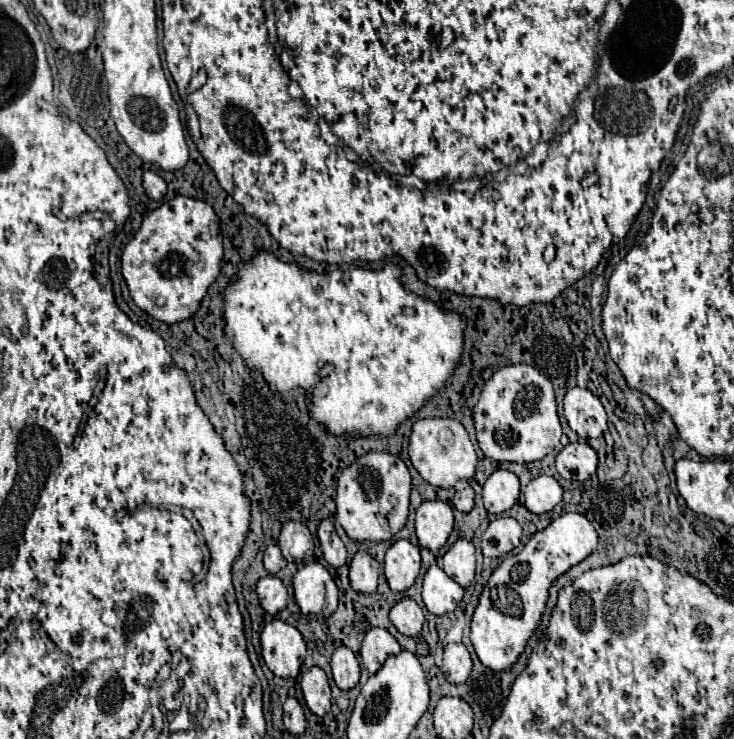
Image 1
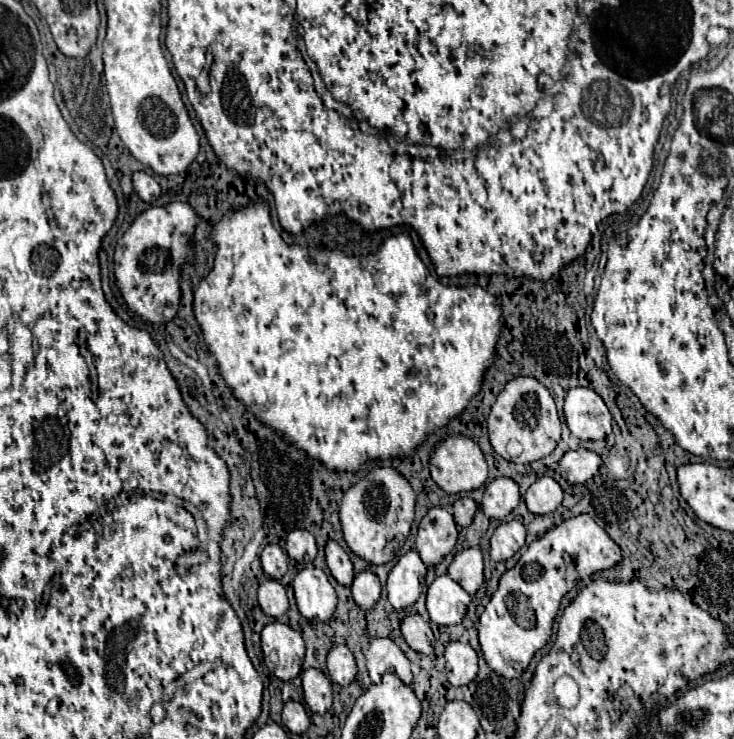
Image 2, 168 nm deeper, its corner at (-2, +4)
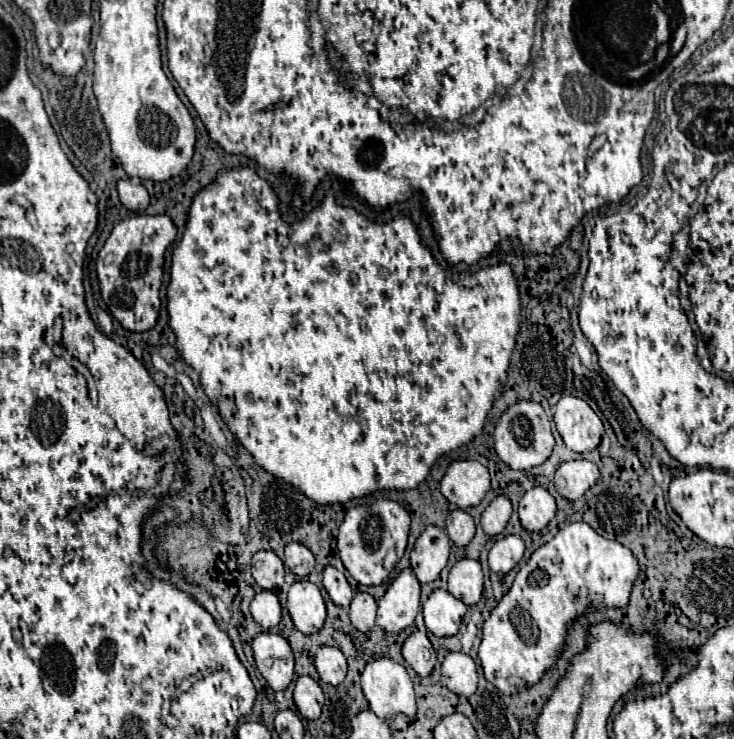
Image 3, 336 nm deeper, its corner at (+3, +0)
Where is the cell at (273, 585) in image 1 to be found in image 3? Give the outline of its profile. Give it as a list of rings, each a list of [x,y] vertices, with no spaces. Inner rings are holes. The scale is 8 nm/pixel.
[[[261,591],[251,601],[251,615],[253,619],[267,631],[281,621],[281,605],[273,591]]]

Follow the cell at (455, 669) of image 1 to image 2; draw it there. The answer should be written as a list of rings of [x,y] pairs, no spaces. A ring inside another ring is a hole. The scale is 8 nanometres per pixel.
[[[452,641],[446,647],[446,677],[450,685],[462,687],[478,675],[478,655],[468,643]]]

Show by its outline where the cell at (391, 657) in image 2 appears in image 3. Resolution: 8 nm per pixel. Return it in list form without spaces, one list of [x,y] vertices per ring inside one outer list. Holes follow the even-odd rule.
[[[377,657],[369,661],[361,675],[361,687],[369,707],[381,719],[391,719],[397,713],[415,715],[415,691],[407,669],[395,659]]]

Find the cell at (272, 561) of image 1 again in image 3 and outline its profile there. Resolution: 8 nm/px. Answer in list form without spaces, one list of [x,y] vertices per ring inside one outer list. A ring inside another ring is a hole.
[[[257,551],[253,555],[253,579],[263,589],[275,589],[283,585],[283,561],[273,551]]]

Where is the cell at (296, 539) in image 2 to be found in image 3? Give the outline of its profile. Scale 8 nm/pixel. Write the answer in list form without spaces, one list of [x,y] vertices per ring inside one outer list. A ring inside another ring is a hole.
[[[289,543],[285,547],[285,565],[299,577],[307,577],[315,567],[313,553],[301,543]]]

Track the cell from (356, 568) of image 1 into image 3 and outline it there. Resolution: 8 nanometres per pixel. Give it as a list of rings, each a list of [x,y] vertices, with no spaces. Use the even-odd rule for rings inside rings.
[[[367,591],[355,593],[355,597],[351,601],[351,607],[349,607],[349,617],[351,617],[351,623],[359,631],[365,633],[365,631],[375,627],[375,613],[377,613],[375,599]]]

